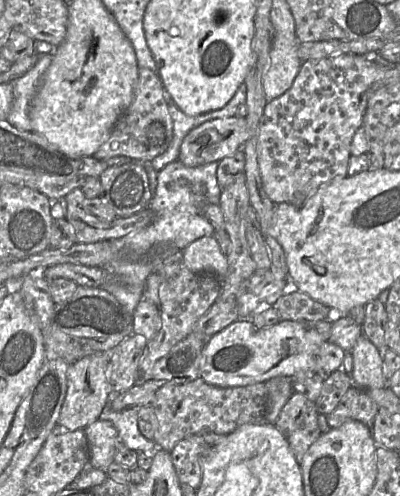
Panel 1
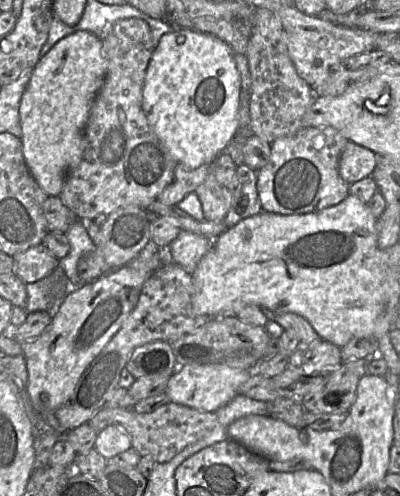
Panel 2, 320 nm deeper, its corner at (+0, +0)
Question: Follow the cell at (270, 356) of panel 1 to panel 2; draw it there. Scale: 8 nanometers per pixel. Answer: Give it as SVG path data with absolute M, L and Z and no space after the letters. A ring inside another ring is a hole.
M223 363L187 364L178 367L169 377L165 393L170 402L200 411L215 412L239 394L239 388L250 376L250 370L232 368Z

